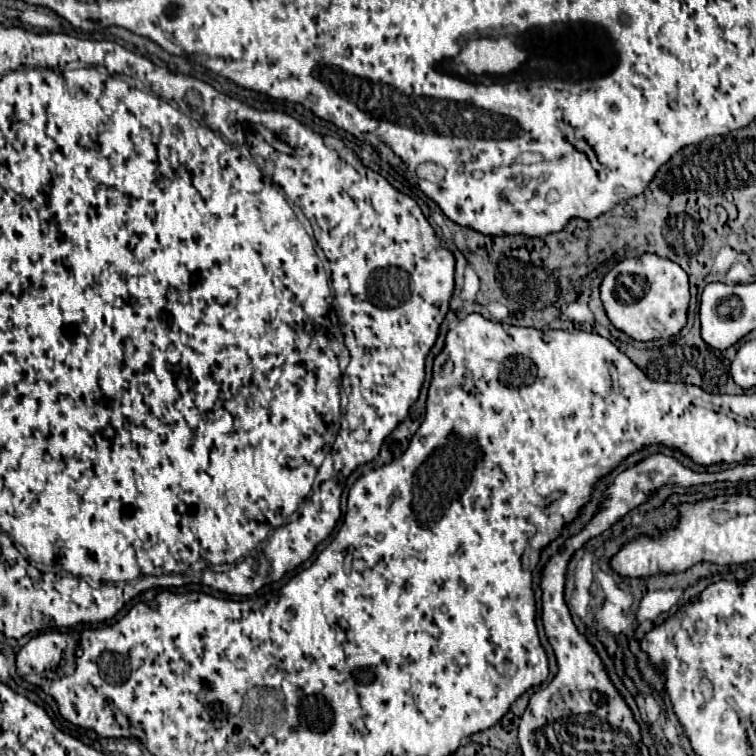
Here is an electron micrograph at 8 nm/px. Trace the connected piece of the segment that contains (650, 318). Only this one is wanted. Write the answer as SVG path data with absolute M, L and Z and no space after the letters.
M645 253L637 259L617 263L601 281L601 301L611 325L631 339L651 341L677 335L687 323L689 279L687 273L673 261Z

